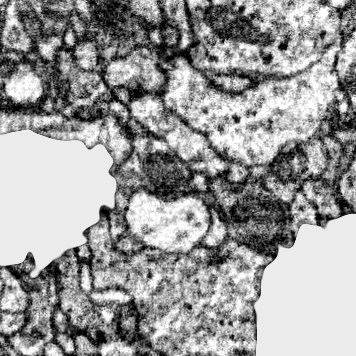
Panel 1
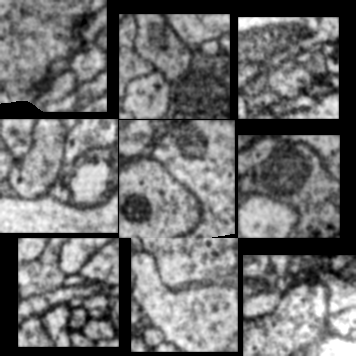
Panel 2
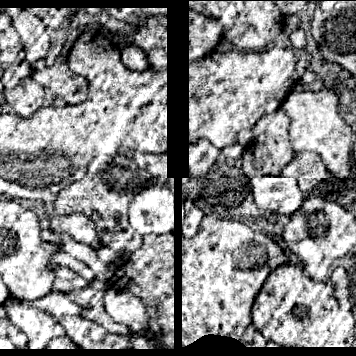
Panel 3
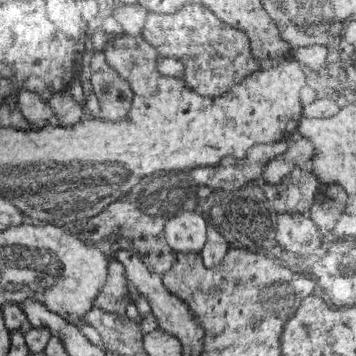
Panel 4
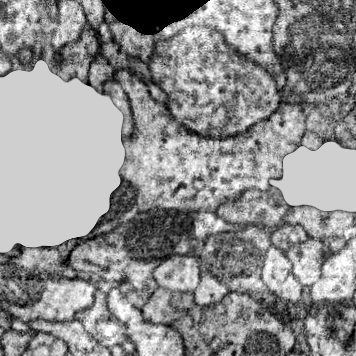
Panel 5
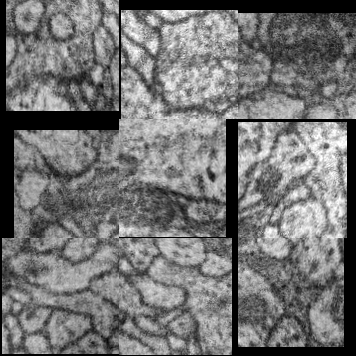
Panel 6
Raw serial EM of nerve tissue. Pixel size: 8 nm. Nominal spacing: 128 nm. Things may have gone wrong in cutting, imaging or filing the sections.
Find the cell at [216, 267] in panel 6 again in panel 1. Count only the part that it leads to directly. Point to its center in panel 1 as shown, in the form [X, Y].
[217, 236]

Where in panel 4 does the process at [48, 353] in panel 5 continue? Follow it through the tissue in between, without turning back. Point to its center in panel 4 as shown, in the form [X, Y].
[56, 350]

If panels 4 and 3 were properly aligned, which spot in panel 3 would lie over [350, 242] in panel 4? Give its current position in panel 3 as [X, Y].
[323, 206]

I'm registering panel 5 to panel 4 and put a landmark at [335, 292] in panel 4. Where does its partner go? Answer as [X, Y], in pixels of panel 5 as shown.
[315, 343]

